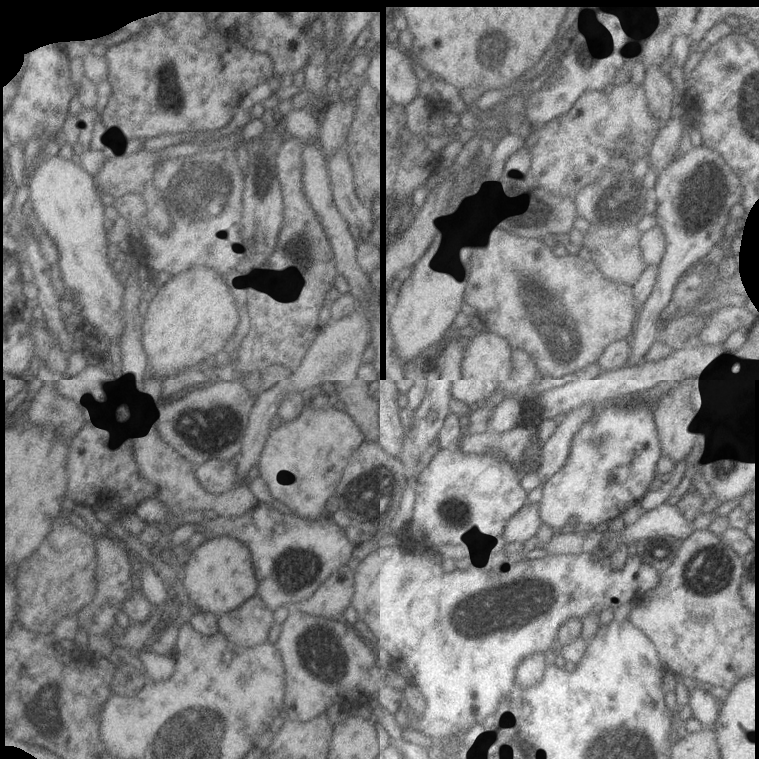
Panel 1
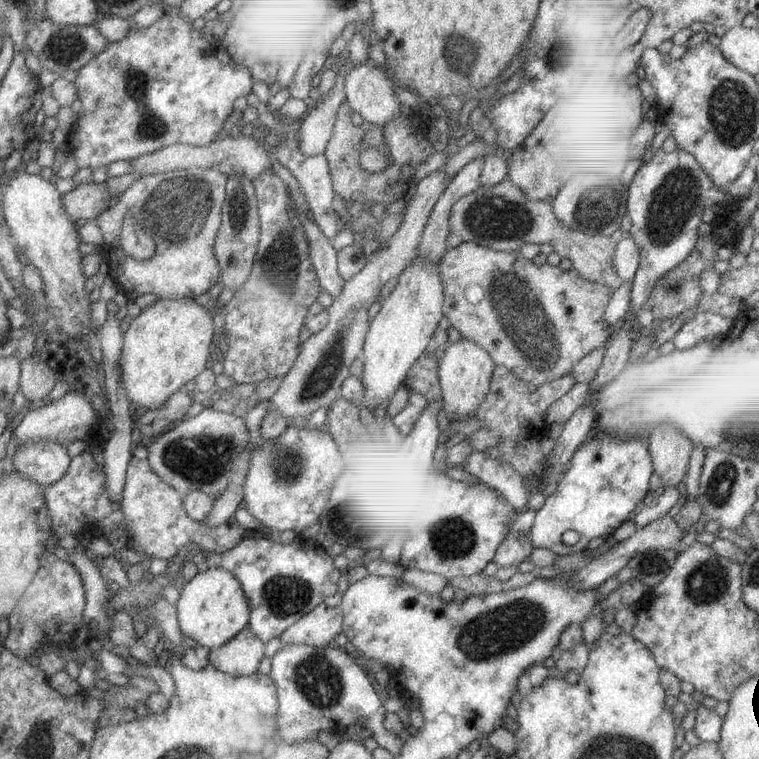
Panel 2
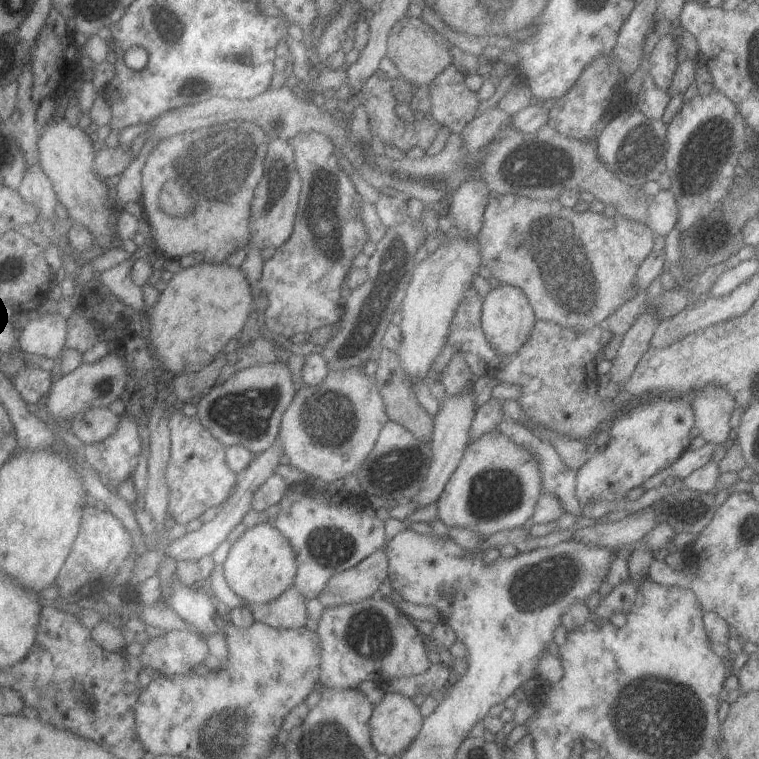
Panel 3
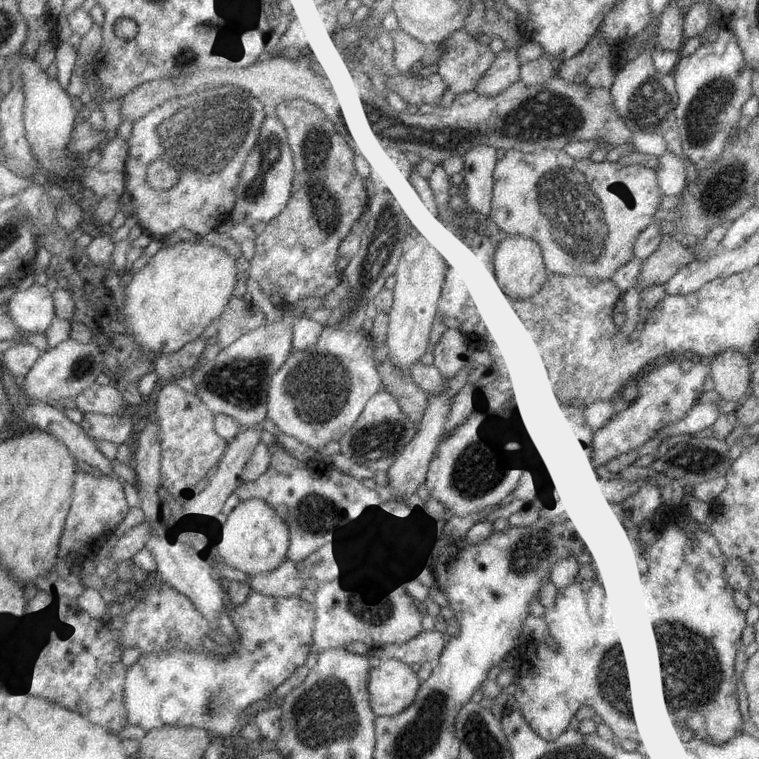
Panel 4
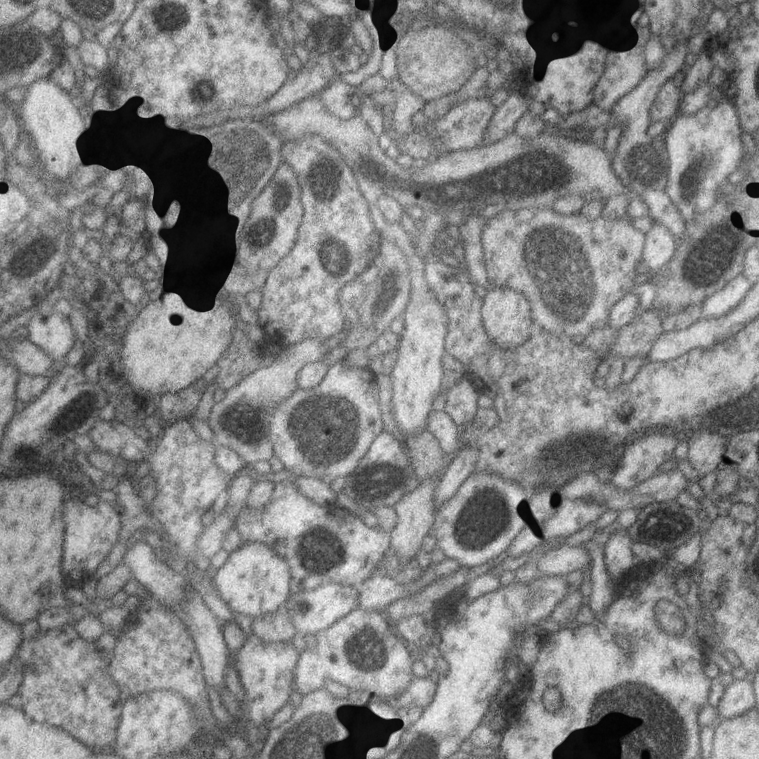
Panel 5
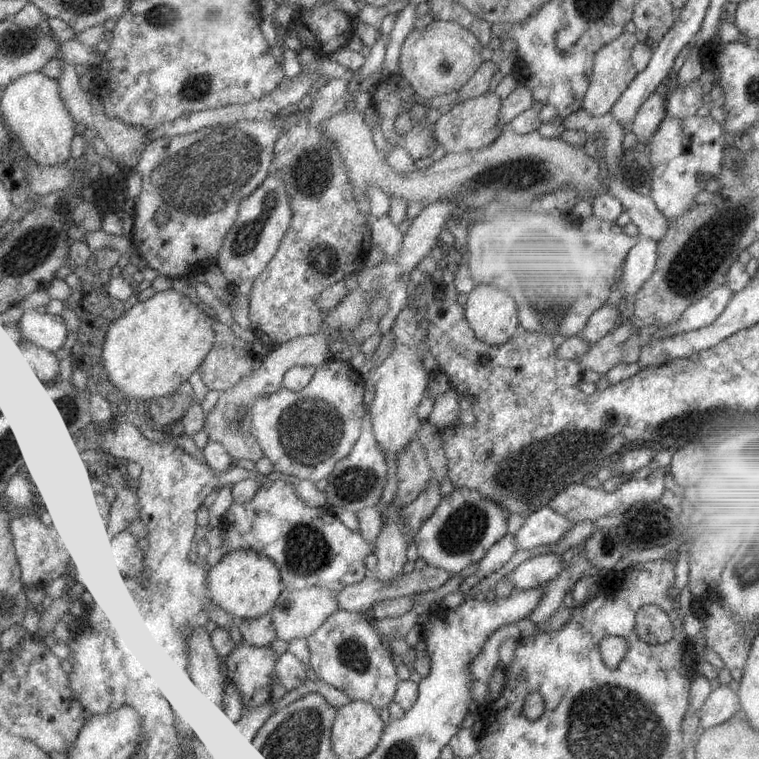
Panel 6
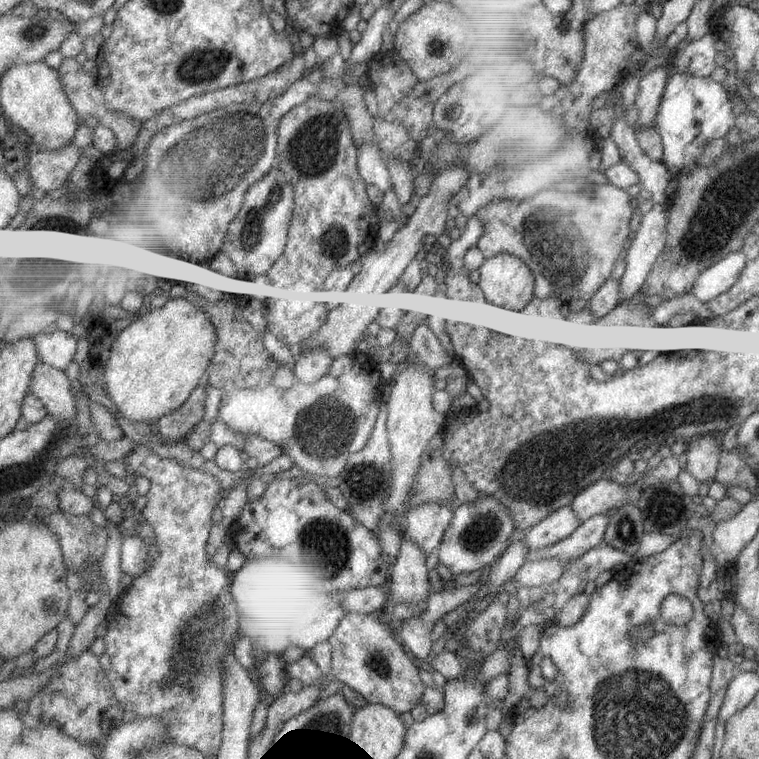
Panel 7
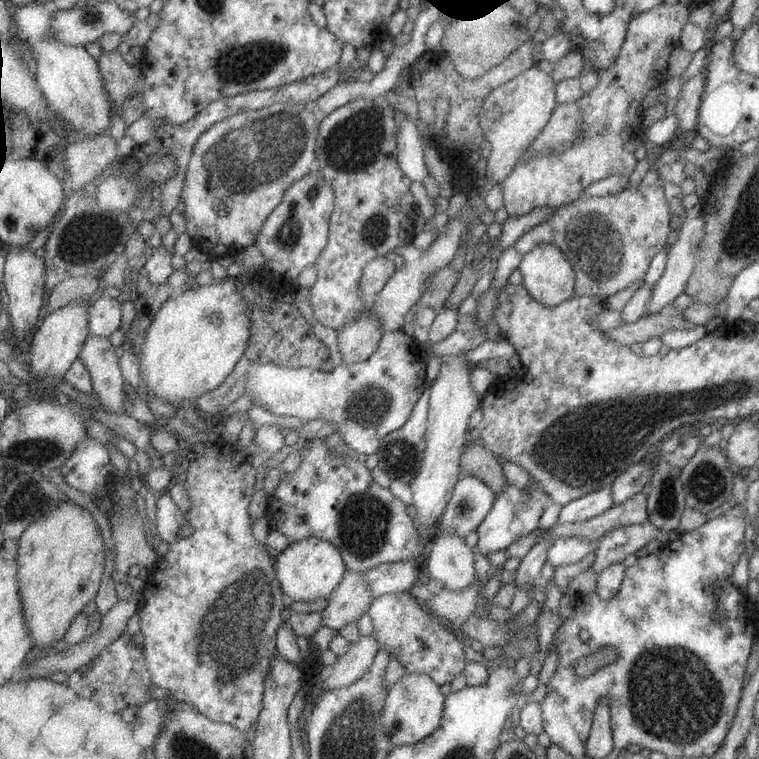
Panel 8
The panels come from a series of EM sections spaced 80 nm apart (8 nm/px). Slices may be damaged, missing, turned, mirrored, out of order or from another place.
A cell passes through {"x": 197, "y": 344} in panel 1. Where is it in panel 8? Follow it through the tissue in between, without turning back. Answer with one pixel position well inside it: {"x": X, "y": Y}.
{"x": 197, "y": 338}

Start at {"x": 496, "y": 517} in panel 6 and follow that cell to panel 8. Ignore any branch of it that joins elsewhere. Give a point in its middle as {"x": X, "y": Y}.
{"x": 515, "y": 512}

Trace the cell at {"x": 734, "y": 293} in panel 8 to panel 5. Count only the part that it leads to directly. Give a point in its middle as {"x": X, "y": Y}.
{"x": 719, "y": 305}

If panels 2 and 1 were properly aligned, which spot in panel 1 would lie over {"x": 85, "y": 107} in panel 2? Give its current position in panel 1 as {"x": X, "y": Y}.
{"x": 111, "y": 85}

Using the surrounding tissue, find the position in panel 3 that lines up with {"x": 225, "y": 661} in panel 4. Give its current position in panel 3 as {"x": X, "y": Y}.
{"x": 227, "y": 694}

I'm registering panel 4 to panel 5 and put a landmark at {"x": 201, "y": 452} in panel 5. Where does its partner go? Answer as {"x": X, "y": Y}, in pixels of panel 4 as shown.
{"x": 197, "y": 417}

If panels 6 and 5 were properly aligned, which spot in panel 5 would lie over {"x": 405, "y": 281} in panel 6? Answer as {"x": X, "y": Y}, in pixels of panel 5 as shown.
{"x": 417, "y": 278}

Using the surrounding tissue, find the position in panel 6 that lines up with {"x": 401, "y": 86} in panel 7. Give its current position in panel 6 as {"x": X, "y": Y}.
{"x": 404, "y": 107}

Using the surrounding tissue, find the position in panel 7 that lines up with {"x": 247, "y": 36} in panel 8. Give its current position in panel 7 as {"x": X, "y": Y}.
{"x": 203, "y": 37}

